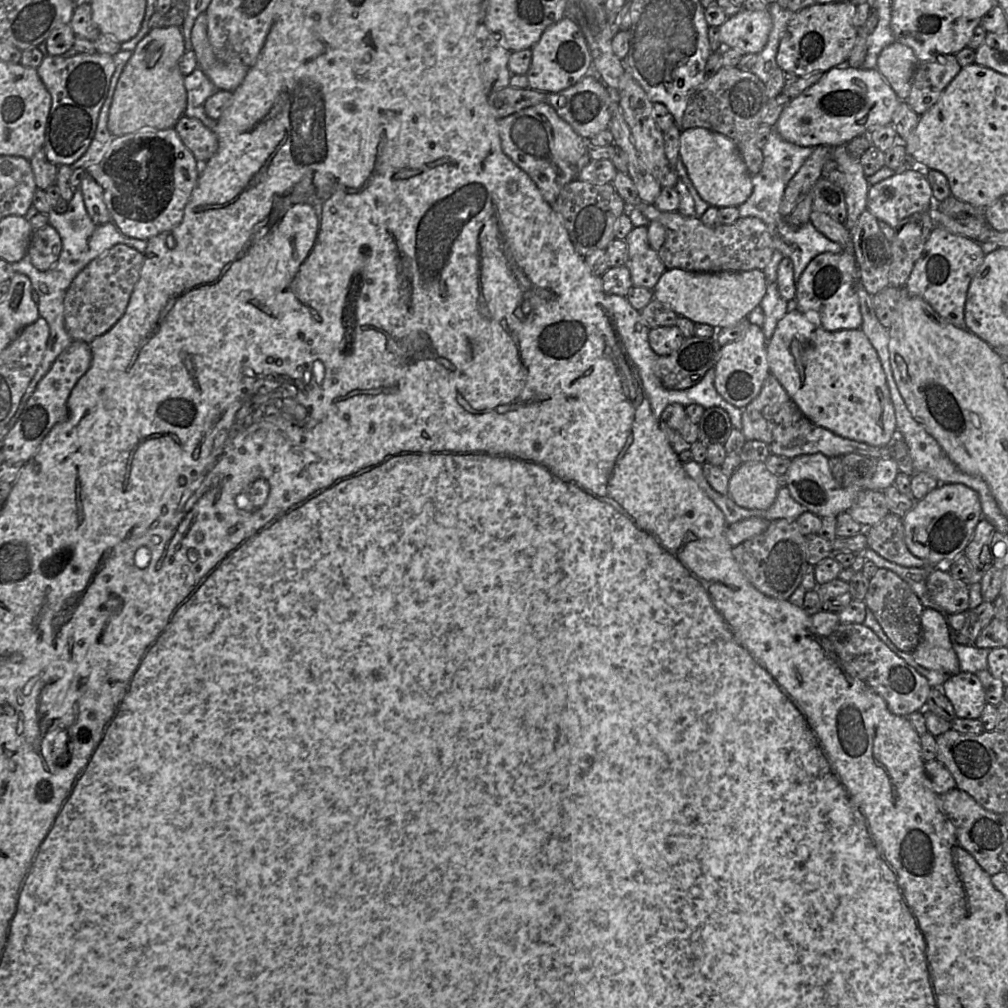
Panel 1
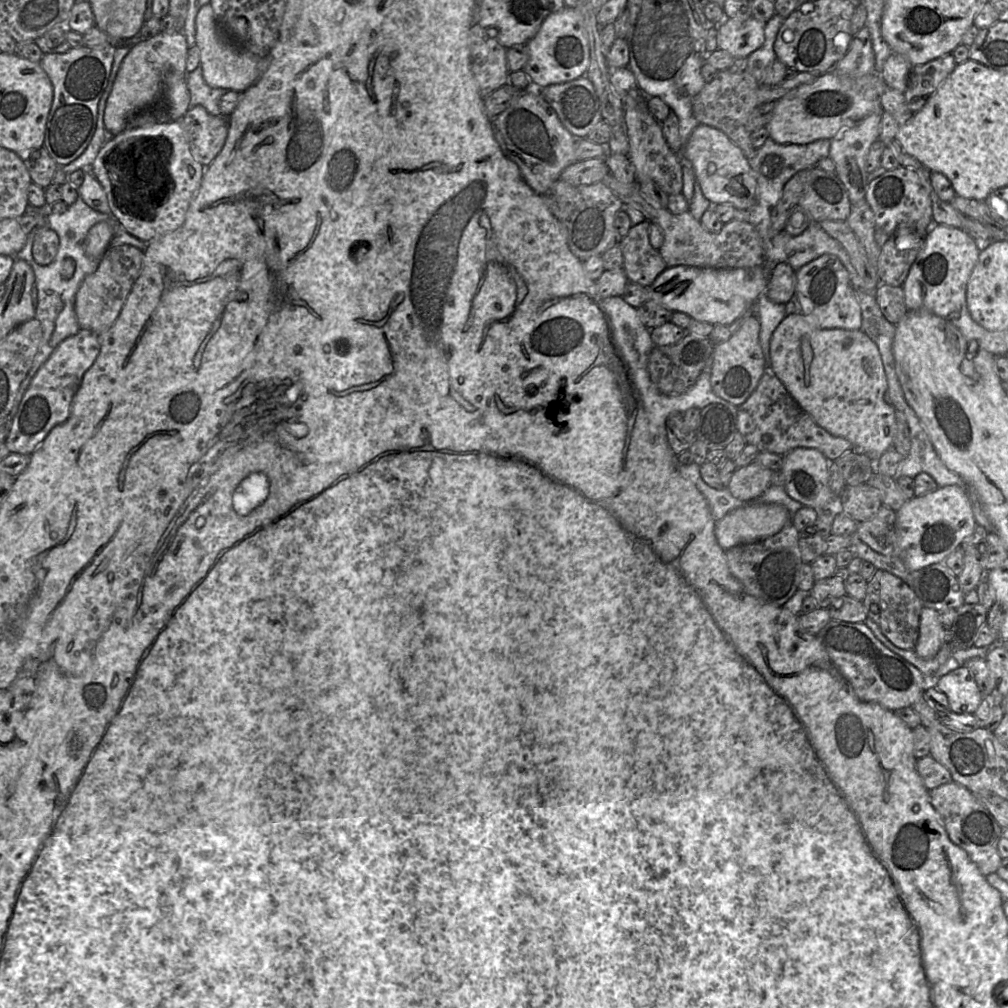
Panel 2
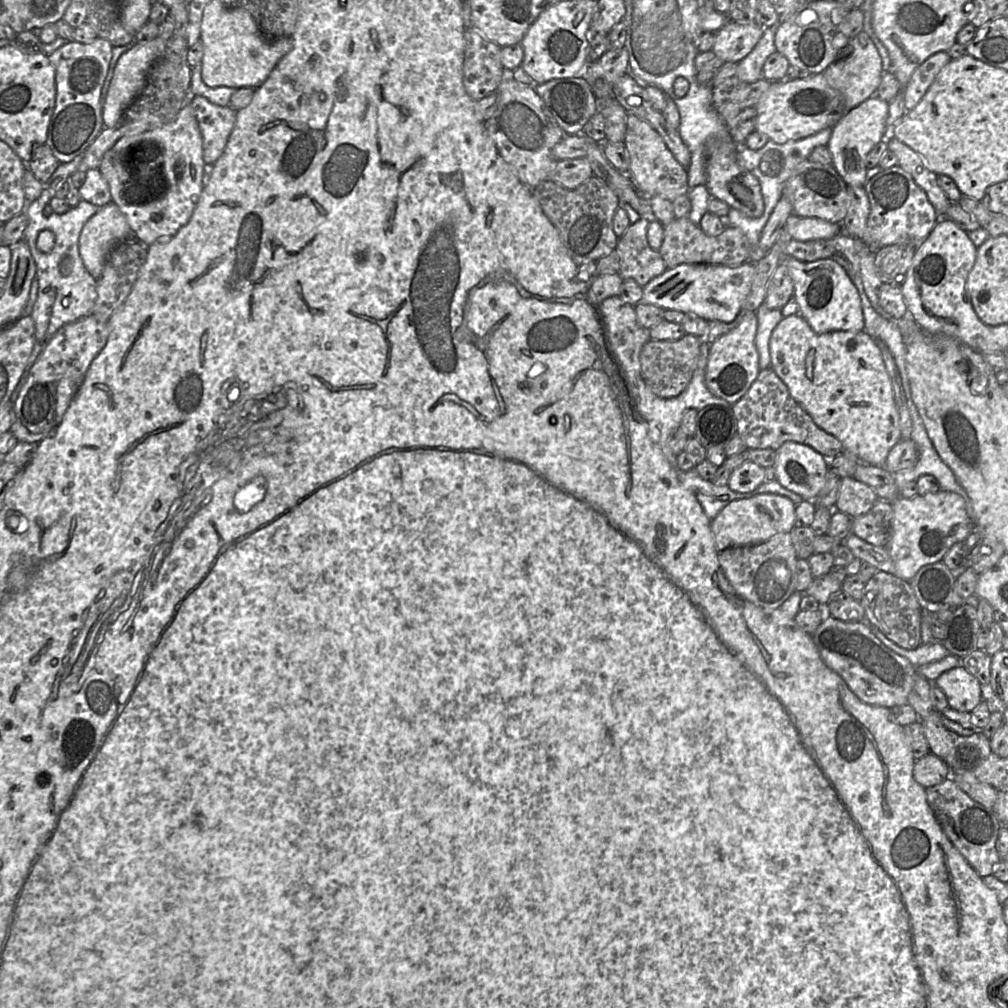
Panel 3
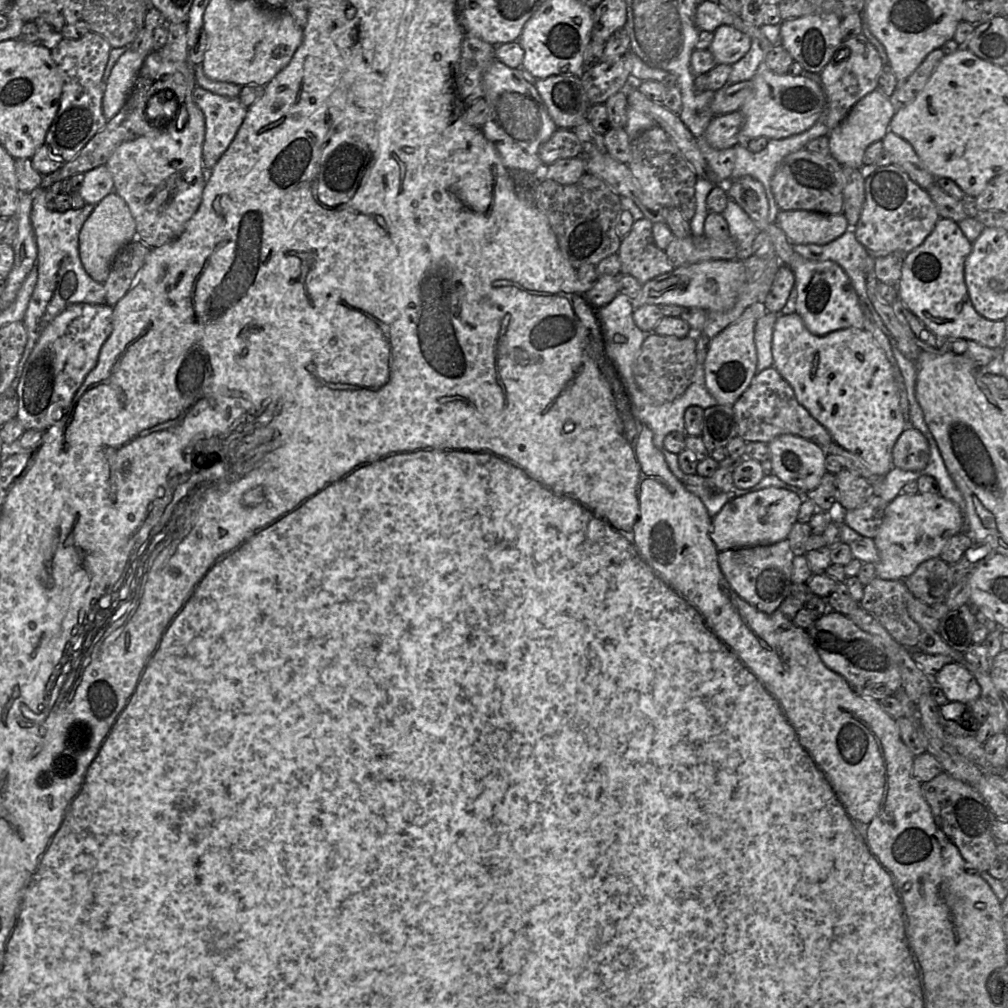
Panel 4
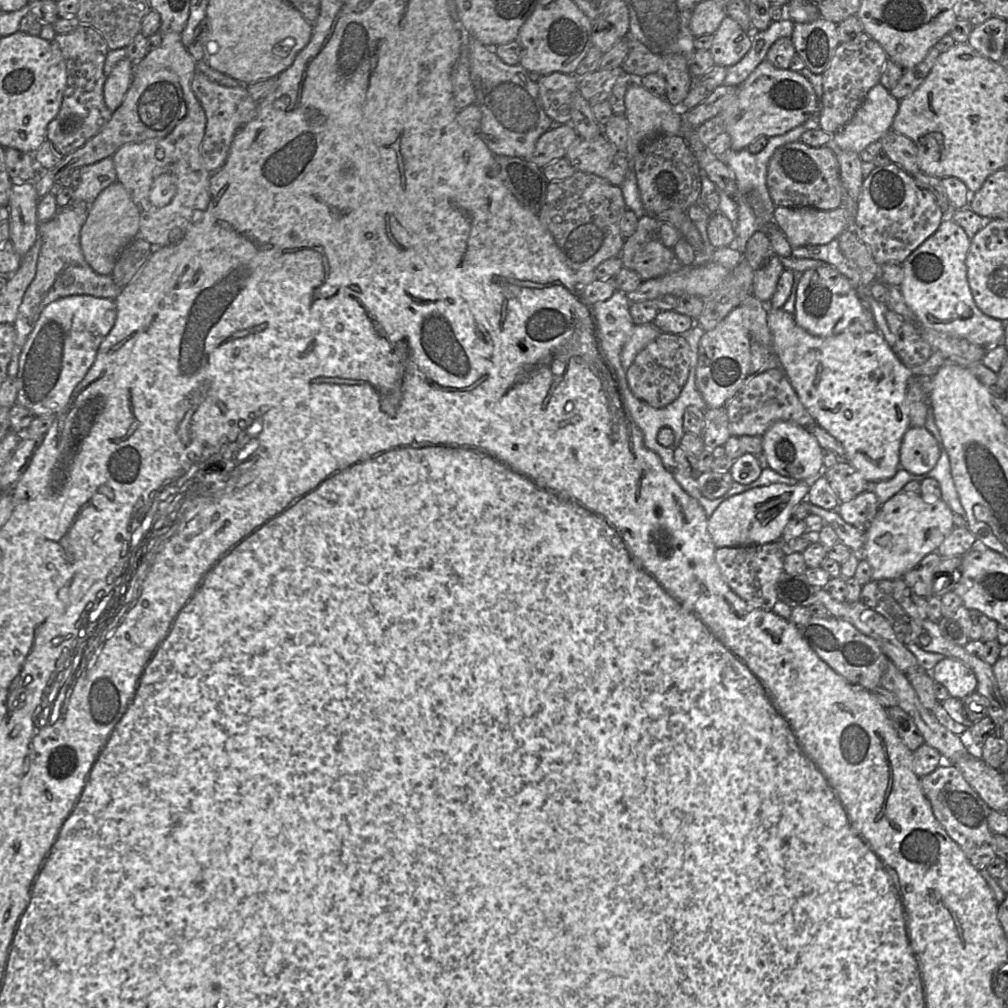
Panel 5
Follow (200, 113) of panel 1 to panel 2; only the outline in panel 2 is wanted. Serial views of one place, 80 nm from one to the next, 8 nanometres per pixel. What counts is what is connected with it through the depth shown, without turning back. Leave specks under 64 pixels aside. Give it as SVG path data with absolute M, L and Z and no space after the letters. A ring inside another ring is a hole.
M199 65L194 71L189 72L186 77L186 84L190 94L189 107L202 106L214 116L221 114L219 102L221 97L232 90L210 87L204 80L202 68Z

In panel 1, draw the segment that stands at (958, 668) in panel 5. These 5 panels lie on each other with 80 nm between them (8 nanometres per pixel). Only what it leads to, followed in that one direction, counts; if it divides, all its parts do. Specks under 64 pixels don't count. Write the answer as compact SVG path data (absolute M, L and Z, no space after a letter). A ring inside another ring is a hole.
M960 671L948 677L940 689L951 702L956 717L980 718L987 702L983 686L976 674Z

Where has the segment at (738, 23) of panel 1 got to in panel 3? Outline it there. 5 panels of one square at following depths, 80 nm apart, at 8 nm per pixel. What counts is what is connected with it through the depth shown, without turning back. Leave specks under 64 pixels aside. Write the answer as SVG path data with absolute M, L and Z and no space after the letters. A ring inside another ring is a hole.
M728 21L715 33L712 51L723 62L738 63L747 56L763 35L757 23L737 24Z

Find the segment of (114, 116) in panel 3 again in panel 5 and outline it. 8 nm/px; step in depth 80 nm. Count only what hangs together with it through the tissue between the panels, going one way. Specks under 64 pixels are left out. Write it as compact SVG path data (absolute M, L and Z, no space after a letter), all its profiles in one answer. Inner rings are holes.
M120 60L107 76L104 84L104 101L113 113L122 103L134 76L134 62Z

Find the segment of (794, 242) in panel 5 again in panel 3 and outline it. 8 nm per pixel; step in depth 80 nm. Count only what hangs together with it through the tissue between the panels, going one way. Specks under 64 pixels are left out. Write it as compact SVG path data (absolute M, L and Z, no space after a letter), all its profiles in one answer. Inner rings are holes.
M791 214L785 228L792 239L809 241L830 239L842 232L842 223L829 222L816 217L803 217Z

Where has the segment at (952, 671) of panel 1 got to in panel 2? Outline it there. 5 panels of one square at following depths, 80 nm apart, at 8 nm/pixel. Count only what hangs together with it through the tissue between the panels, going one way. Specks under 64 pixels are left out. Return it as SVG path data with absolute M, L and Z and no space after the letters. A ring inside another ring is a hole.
M923 607L915 653L924 659L933 658L944 643L944 628L940 621L940 612Z

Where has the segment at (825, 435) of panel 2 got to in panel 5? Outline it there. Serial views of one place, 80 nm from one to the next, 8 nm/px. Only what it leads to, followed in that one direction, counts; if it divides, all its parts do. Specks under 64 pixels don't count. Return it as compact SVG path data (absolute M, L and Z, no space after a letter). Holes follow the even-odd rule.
M772 367L763 373L748 376L725 408L731 436L762 436L777 421L790 421L804 428L816 424L799 400L784 371L779 367Z

